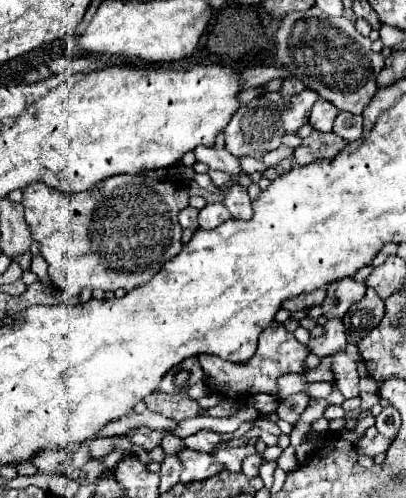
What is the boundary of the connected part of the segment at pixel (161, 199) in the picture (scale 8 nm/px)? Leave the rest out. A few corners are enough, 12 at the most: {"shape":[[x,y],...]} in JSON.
{"shape":[[116,175],[22,207],[64,293],[132,291],[180,253],[184,185]]}

